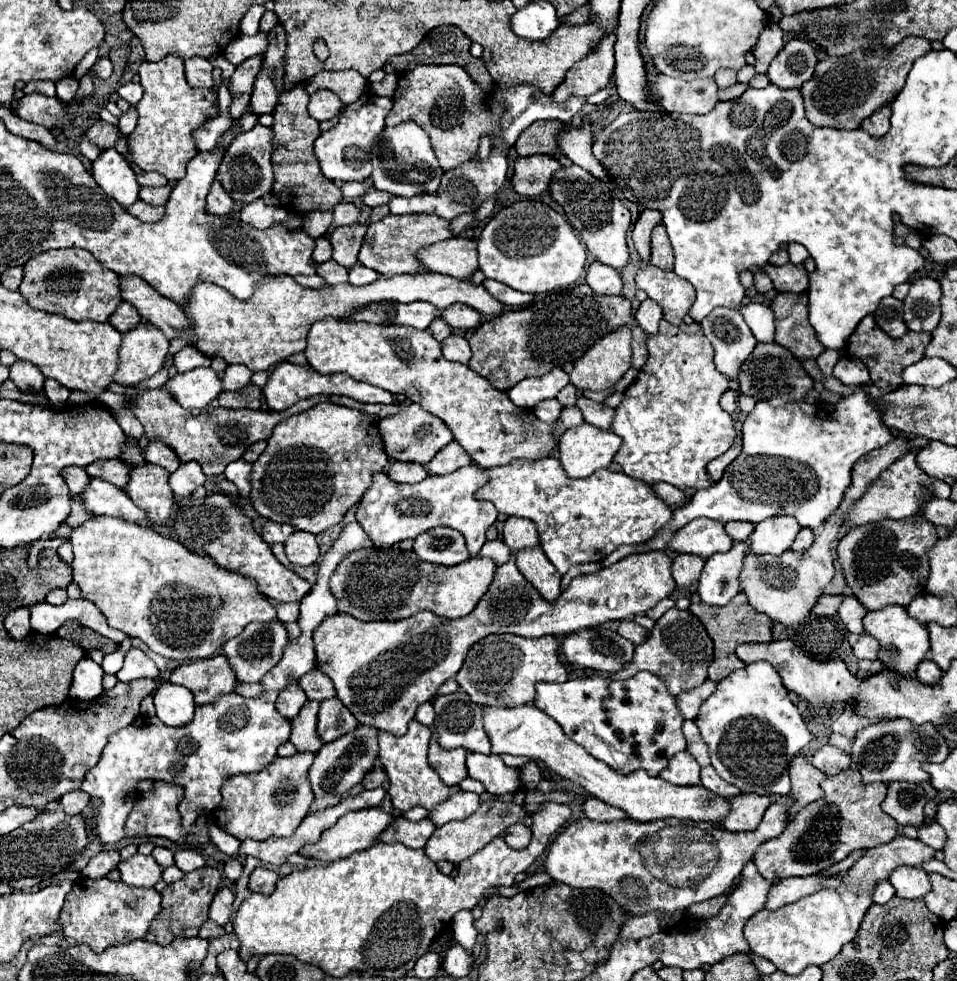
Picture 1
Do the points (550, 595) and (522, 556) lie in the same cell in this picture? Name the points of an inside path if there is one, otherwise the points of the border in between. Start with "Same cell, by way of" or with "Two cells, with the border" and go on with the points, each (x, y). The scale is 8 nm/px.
Same cell, by way of (543, 589)

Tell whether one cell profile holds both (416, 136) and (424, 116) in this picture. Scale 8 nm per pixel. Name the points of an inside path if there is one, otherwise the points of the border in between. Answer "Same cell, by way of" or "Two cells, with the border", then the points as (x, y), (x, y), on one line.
Two cells, with the border (385, 126), (395, 127), (406, 121), (417, 123), (430, 137), (436, 159), (445, 172)

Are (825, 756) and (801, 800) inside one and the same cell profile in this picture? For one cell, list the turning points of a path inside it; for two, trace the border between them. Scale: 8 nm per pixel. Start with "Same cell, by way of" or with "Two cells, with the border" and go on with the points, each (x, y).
Two cells, with the border (809, 758), (810, 763), (814, 765), (816, 769), (819, 769), (820, 771), (822, 771), (822, 773), (824, 773), (824, 775), (827, 776)

